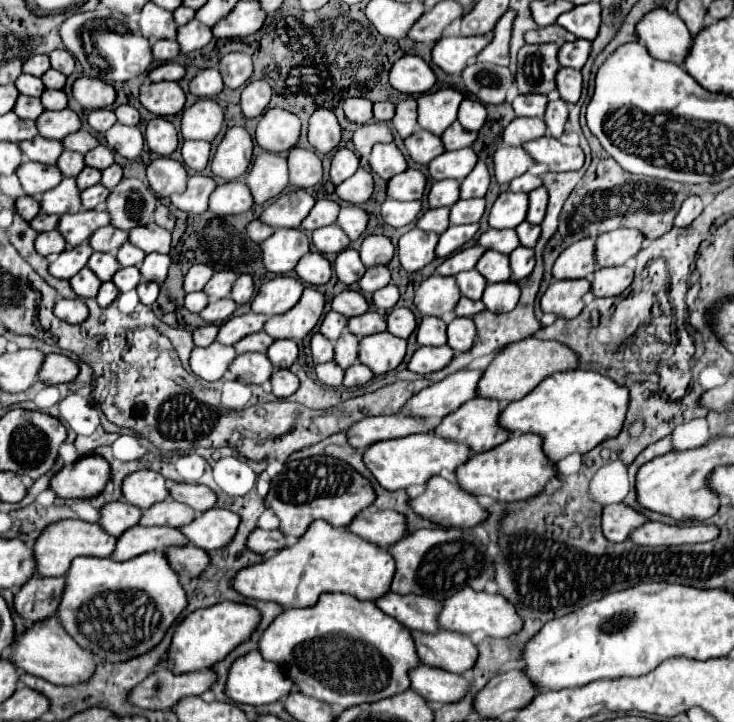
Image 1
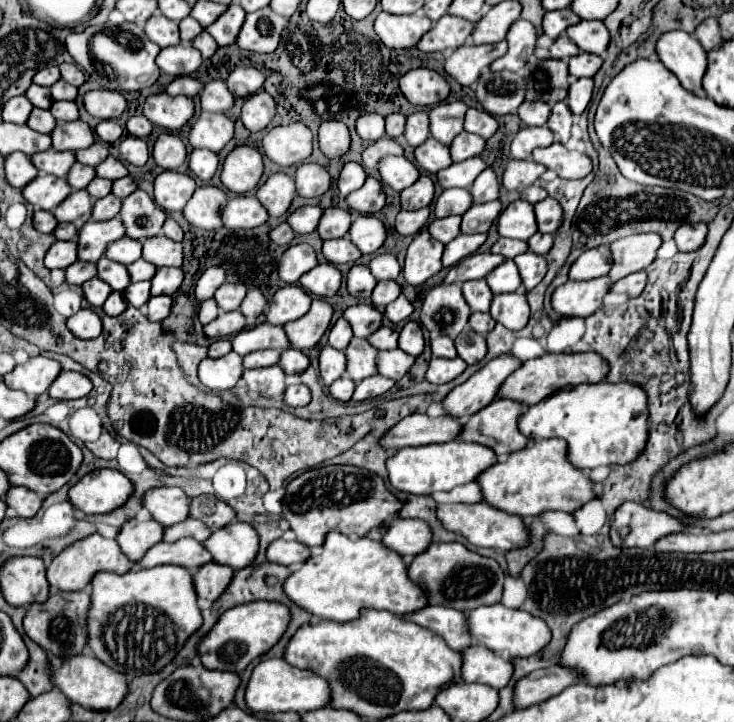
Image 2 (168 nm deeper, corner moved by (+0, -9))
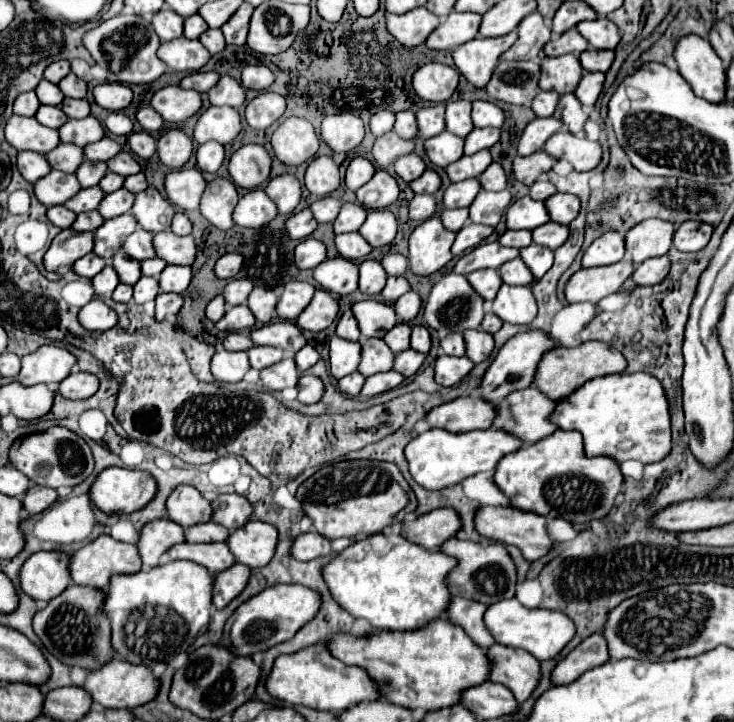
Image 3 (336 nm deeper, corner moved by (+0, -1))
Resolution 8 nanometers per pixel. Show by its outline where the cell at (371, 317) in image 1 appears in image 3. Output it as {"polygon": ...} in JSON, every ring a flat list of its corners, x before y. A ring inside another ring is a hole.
{"polygon":[[397,323,395,327,391,327,391,331,385,333,383,341,389,345,391,351,401,353,409,347,409,337,411,337,411,325,407,323]]}

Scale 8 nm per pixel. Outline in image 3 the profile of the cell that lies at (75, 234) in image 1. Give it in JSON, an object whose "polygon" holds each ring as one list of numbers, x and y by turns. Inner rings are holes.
{"polygon":[[123,213,119,217,107,219,99,229,93,231,95,233,93,253,103,259,111,259,115,251,119,251,123,239,131,235,135,229,137,229,137,221,131,213]]}

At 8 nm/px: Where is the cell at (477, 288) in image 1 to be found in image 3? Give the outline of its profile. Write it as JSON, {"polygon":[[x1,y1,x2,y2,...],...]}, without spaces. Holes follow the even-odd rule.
{"polygon":[[481,269,481,271,473,271,471,275,467,275,467,281,471,283,471,287,485,299,485,301,493,301,499,287,501,287,501,277,495,269]]}

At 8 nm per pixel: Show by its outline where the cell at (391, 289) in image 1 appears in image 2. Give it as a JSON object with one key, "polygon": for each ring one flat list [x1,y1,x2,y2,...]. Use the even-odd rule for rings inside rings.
{"polygon":[[405,295,397,297,391,305,387,305,387,307,385,307,385,317,387,317,391,323,407,321,411,313,413,313,413,305,409,303,409,299,407,299]]}

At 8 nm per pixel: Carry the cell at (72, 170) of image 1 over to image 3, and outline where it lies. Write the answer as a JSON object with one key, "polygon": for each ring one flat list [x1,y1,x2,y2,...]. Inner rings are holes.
{"polygon":[[87,159,75,171,81,187,97,185,105,173,107,173,107,163,103,163,103,161,87,161]]}

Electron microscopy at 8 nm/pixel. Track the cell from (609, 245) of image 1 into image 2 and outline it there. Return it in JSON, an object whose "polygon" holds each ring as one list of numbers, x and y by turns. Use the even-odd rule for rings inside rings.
{"polygon":[[639,233,625,239,619,239,611,245,613,269,609,271,611,281,619,281,635,271,647,269,657,255,663,239,657,233]]}

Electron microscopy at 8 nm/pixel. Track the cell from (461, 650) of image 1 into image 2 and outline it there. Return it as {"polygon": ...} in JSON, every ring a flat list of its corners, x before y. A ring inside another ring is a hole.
{"polygon":[[471,645,463,651,461,679,465,683,485,683,495,689,503,689,513,675,513,663,503,659,481,645]]}

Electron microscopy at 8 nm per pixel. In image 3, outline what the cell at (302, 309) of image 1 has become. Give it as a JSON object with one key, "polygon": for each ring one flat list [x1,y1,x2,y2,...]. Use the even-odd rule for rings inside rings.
{"polygon":[[317,289,311,303,307,305,307,309,303,309,303,313,295,319,295,323,303,331,319,333,335,321,337,313,339,313,339,305,331,297,331,293,327,293,323,289]]}

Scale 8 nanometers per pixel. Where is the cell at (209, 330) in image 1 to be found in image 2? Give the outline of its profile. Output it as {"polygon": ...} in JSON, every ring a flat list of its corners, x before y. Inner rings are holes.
{"polygon":[[219,339,209,347,209,357,223,357,231,353,231,341,229,339]]}

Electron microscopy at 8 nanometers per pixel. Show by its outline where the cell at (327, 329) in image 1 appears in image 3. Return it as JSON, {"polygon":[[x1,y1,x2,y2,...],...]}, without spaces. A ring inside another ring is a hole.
{"polygon":[[351,309,343,311,343,315,341,315,339,321,337,321,335,333,337,333,341,339,347,339,347,341,359,341,359,327,357,327,357,321,355,321]]}

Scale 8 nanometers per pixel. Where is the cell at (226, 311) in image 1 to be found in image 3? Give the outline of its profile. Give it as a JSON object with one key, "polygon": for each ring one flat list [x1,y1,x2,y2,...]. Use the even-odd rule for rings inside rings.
{"polygon":[[243,303,243,305,237,305,237,307,229,307,227,313,215,323,215,327,221,329,221,331,243,331,243,329,255,327,255,323,257,323,255,315]]}

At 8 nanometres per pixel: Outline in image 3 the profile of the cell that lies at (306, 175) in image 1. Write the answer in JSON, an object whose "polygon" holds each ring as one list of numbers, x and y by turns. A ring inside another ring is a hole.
{"polygon":[[315,157,307,165,305,187,317,197,323,197,339,187,339,167,331,157]]}

